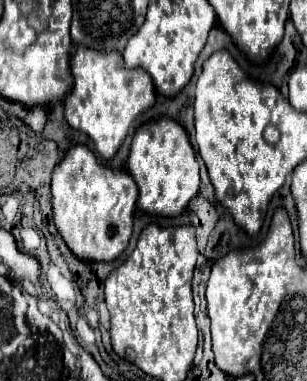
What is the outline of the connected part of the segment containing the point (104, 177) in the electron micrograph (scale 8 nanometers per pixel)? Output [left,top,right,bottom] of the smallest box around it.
[52,144,136,262]

